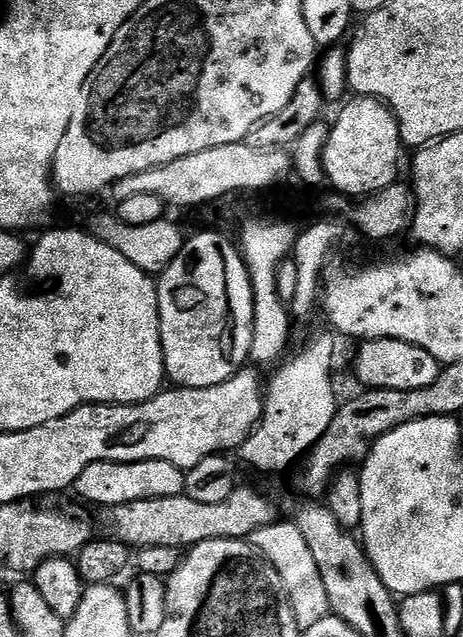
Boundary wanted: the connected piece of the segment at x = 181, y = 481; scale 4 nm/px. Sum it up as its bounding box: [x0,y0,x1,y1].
[73,460,187,510]

